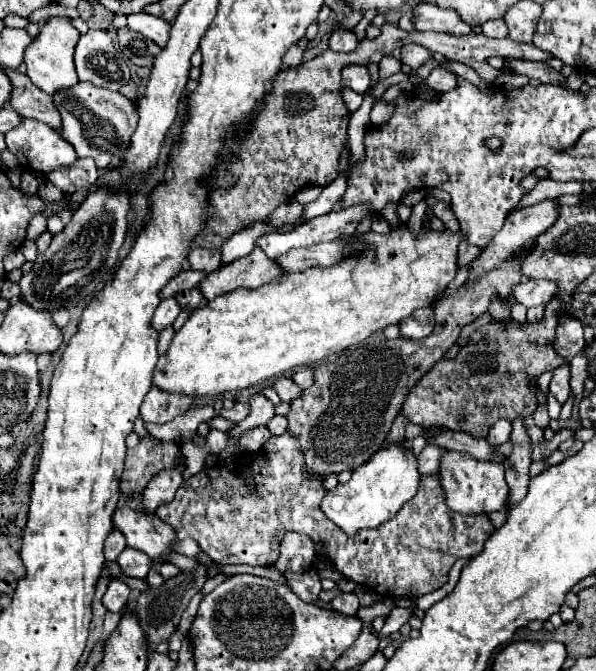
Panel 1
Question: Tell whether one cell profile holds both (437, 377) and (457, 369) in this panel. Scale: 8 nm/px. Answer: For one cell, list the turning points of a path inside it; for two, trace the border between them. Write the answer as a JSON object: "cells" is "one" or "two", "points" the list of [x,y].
{"cells":"one","points":[[449,383]]}

